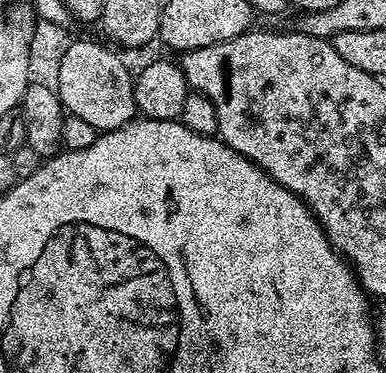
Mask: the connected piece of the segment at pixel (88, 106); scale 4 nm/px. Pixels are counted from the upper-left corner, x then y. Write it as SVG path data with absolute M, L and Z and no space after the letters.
M75 39L61 58L57 92L64 110L77 119L86 119L100 131L119 129L137 113L132 70L127 70L126 63L114 53L114 48L111 49L106 49L99 41Z

